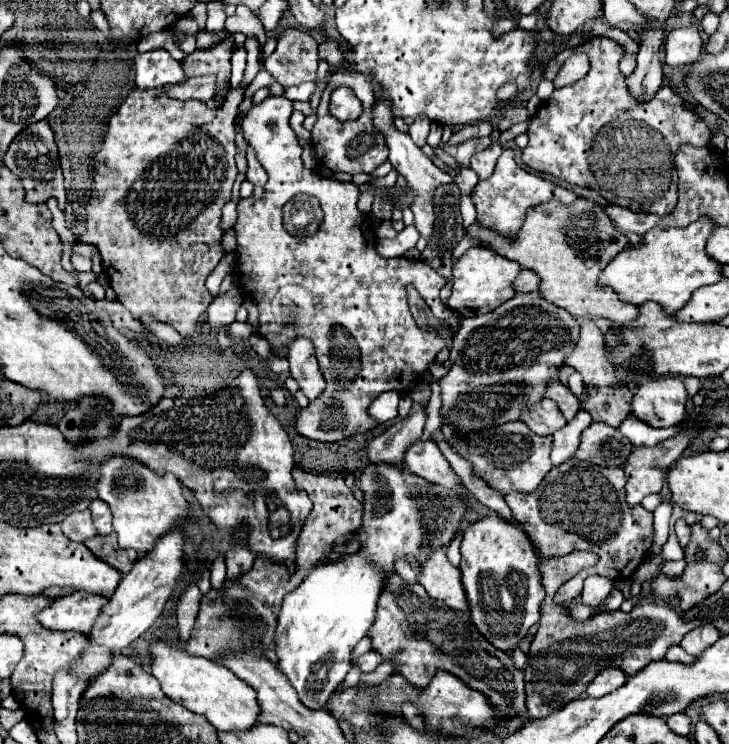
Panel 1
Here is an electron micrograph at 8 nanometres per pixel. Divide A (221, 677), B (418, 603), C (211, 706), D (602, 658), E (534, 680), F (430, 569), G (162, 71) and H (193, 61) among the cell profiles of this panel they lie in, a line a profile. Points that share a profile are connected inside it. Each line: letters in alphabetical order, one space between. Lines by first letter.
A C
B
D E
F
G
H

